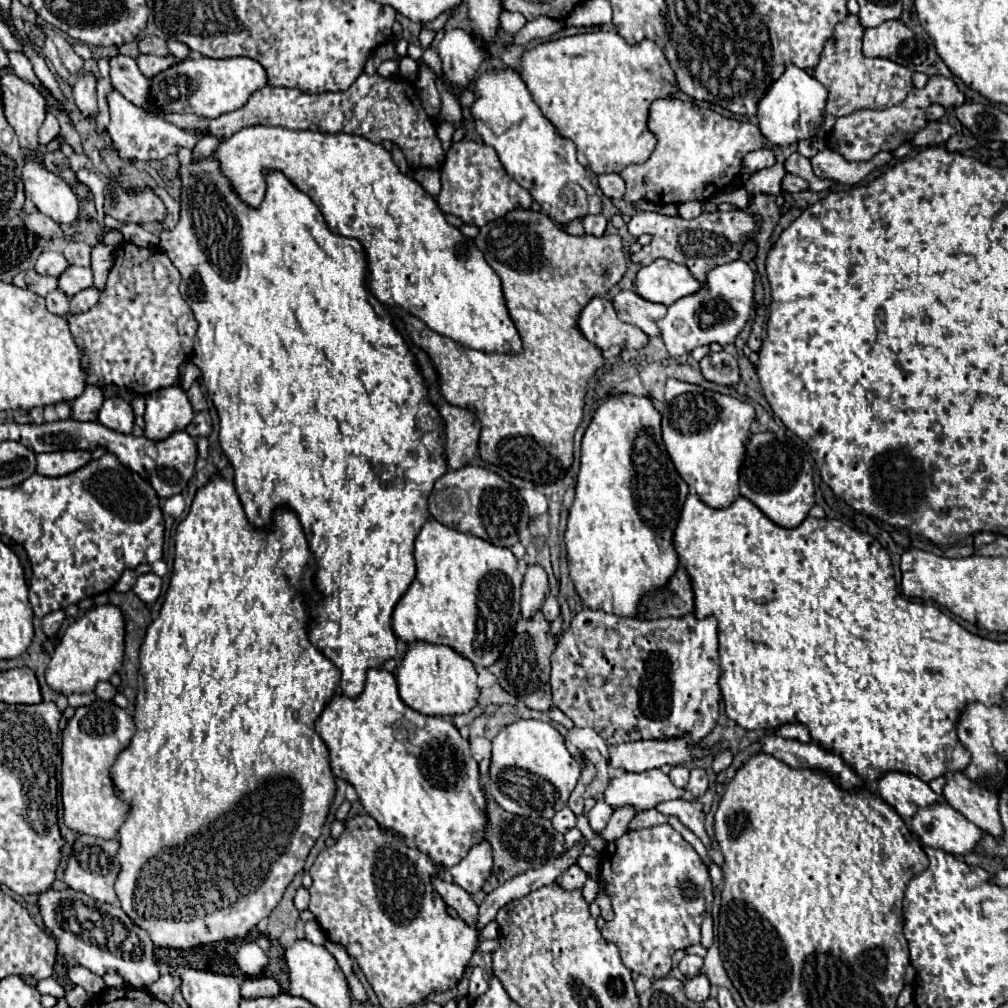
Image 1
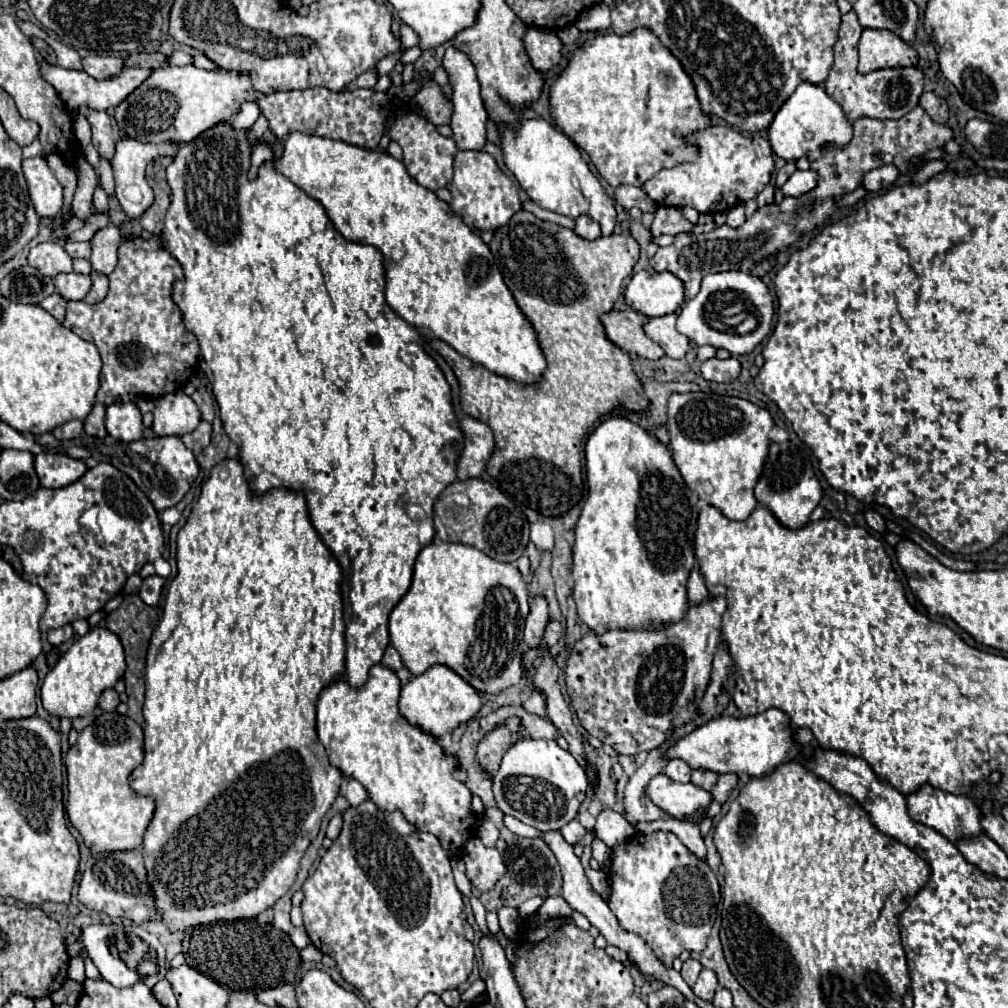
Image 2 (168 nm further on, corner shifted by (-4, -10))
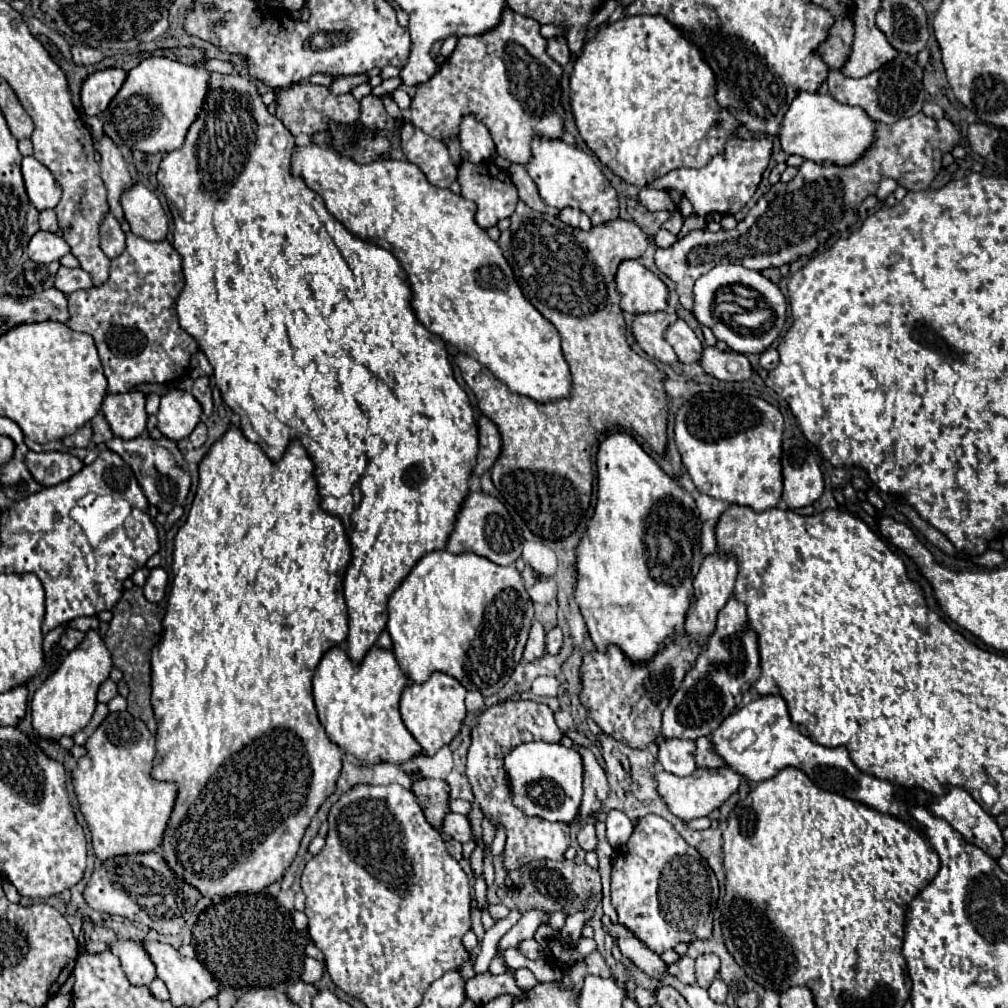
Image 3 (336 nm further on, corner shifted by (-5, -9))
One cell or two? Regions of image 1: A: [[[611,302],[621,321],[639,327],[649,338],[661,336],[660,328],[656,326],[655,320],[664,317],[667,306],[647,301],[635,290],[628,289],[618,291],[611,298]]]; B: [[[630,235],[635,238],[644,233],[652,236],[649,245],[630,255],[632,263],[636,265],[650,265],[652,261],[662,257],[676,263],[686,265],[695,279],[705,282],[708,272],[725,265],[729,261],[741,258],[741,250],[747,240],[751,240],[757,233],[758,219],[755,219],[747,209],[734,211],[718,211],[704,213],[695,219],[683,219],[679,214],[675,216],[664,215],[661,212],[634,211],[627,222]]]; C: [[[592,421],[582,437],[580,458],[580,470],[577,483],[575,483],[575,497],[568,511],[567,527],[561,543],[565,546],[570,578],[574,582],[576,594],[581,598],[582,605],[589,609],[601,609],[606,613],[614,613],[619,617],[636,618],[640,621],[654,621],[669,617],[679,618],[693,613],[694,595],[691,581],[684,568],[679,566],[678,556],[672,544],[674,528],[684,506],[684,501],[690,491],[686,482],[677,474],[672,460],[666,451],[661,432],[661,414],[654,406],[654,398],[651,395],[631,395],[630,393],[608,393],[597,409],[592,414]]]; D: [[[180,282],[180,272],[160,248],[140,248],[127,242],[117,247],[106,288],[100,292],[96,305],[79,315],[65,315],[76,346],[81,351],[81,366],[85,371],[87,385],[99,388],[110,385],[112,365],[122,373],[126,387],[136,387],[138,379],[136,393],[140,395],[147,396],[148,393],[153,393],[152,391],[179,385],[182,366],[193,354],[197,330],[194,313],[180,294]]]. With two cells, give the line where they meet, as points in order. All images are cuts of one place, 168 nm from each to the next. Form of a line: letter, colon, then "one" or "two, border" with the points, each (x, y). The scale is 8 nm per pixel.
A: one
B: one
C: two, border (678, 565), (662, 585), (652, 591), (646, 591), (640, 597), (636, 603), (635, 617)
D: one

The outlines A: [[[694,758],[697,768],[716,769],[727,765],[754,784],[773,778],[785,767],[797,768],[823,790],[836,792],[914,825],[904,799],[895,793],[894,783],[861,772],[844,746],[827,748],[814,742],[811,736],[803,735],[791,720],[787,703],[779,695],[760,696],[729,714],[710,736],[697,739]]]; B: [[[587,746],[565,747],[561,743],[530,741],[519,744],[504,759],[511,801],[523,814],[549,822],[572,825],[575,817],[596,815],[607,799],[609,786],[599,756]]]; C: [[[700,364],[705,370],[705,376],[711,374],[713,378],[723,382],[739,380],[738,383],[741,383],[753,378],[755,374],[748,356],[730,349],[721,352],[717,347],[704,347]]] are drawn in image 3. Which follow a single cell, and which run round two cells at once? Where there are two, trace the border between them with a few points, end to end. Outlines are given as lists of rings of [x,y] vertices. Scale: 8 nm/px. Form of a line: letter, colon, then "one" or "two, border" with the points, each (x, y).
A: two, border (707, 737), (711, 740), (711, 748), (724, 761), (725, 765)
B: two, border (575, 746), (581, 758), (583, 770), (582, 795), (578, 809), (580, 814)
C: one

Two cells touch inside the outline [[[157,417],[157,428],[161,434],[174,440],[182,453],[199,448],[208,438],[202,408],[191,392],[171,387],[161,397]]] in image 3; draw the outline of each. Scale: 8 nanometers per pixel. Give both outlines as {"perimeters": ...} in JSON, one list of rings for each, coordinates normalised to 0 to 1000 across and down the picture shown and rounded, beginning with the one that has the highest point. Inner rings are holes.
{"perimeters":[[[[173,383],[160,394],[155,414],[155,423],[160,431],[175,439],[186,435],[195,421],[202,417],[199,401],[191,391]]],[[[202,417],[198,418],[197,421],[191,426],[191,429],[182,435],[182,437],[177,438],[176,443],[181,449],[185,449],[188,446],[197,444],[203,440],[206,435],[206,425],[202,421]]]]}

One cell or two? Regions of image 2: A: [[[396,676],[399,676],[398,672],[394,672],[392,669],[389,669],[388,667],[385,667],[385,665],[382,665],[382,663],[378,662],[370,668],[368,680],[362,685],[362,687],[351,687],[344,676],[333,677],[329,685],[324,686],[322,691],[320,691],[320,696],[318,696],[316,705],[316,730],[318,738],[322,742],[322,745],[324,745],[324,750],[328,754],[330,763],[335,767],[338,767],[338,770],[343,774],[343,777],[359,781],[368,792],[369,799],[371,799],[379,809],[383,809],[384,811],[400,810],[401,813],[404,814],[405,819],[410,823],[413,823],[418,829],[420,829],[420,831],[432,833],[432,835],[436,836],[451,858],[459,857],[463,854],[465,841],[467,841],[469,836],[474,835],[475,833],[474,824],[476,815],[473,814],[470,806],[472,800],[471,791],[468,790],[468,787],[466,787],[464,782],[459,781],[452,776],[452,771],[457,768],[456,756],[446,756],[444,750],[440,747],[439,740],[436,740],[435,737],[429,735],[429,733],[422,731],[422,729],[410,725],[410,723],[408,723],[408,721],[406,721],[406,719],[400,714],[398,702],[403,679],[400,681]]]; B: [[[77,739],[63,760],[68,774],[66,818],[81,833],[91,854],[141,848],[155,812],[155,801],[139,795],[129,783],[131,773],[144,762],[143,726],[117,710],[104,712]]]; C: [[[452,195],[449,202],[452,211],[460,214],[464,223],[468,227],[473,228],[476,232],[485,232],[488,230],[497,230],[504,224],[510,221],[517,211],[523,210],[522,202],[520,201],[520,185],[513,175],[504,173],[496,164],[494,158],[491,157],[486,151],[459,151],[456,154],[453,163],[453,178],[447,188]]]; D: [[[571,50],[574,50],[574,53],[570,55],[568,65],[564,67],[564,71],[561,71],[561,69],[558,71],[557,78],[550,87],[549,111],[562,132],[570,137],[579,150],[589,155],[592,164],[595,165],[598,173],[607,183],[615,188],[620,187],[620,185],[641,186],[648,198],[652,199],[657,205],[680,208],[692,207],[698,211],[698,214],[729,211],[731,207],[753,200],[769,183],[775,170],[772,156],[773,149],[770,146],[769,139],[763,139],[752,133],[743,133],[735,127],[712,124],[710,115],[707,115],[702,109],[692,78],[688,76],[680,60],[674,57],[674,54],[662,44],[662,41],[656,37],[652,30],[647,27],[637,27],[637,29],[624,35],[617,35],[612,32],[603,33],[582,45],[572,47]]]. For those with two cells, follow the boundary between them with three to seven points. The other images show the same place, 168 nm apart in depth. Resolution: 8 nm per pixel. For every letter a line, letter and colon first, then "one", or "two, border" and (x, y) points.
A: one
B: one
C: one
D: two, border (712, 125), (687, 138), (698, 148), (693, 161), (661, 168), (641, 186)

